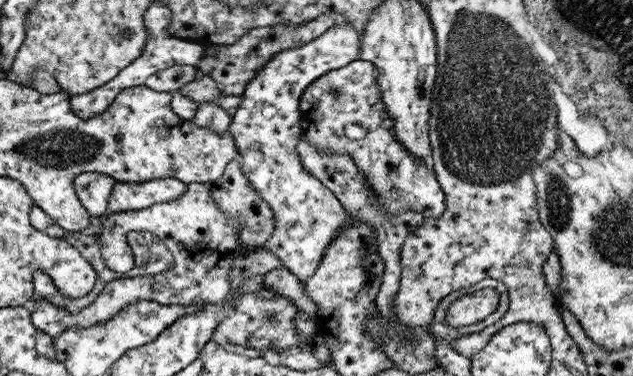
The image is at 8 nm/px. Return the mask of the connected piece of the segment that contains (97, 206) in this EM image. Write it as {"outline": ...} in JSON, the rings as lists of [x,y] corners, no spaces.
{"outline":[[[84,172],[75,178],[75,191],[82,206],[93,219],[98,219],[108,212],[108,197],[115,180],[107,174]]]}

